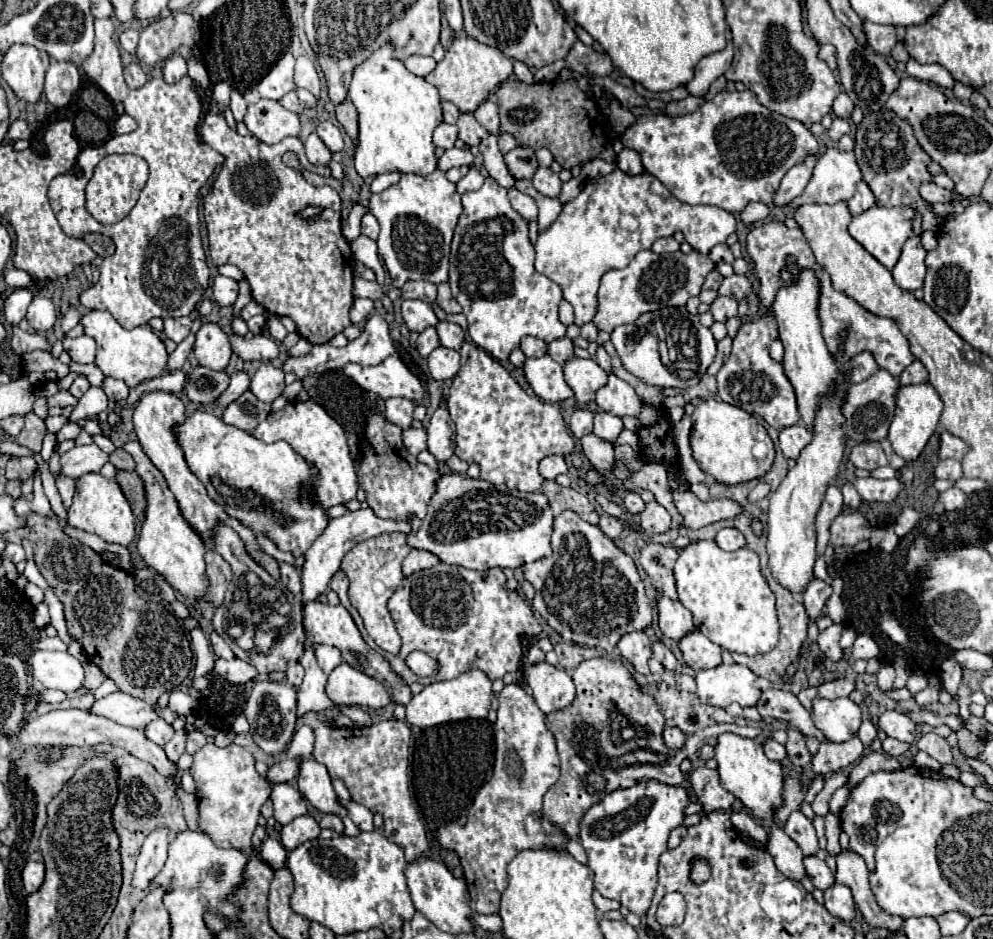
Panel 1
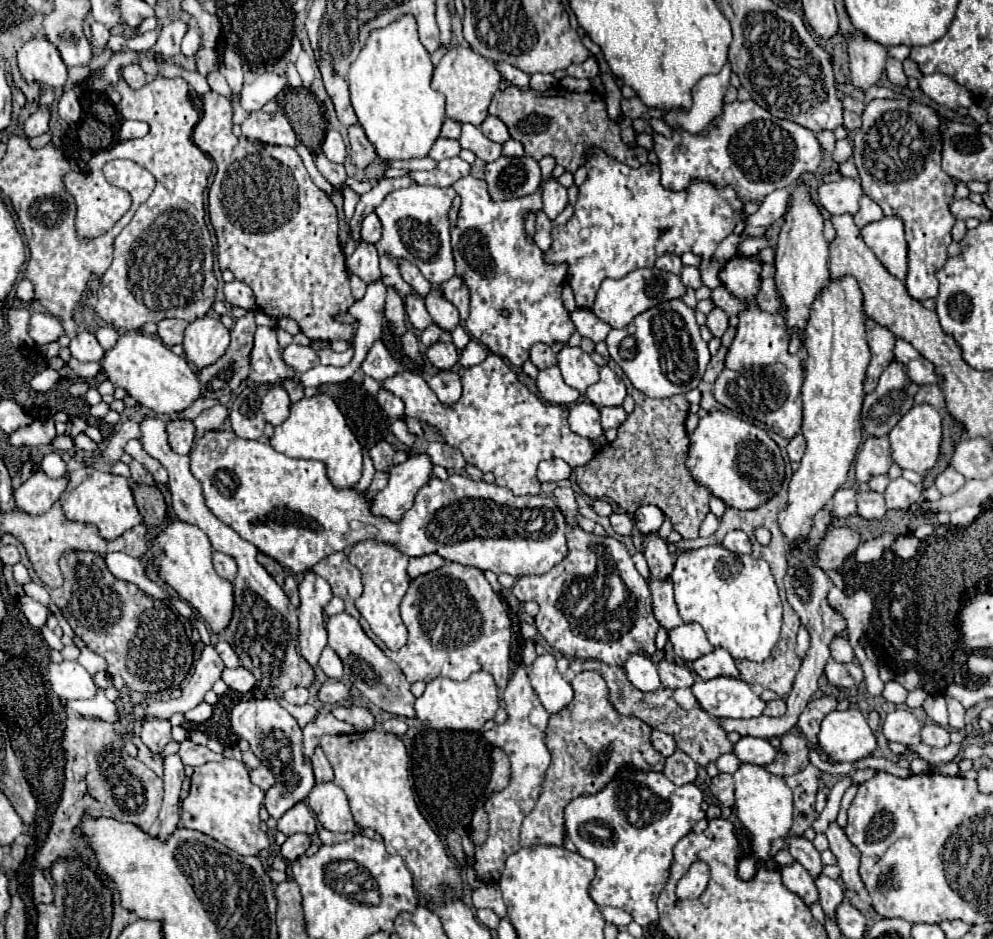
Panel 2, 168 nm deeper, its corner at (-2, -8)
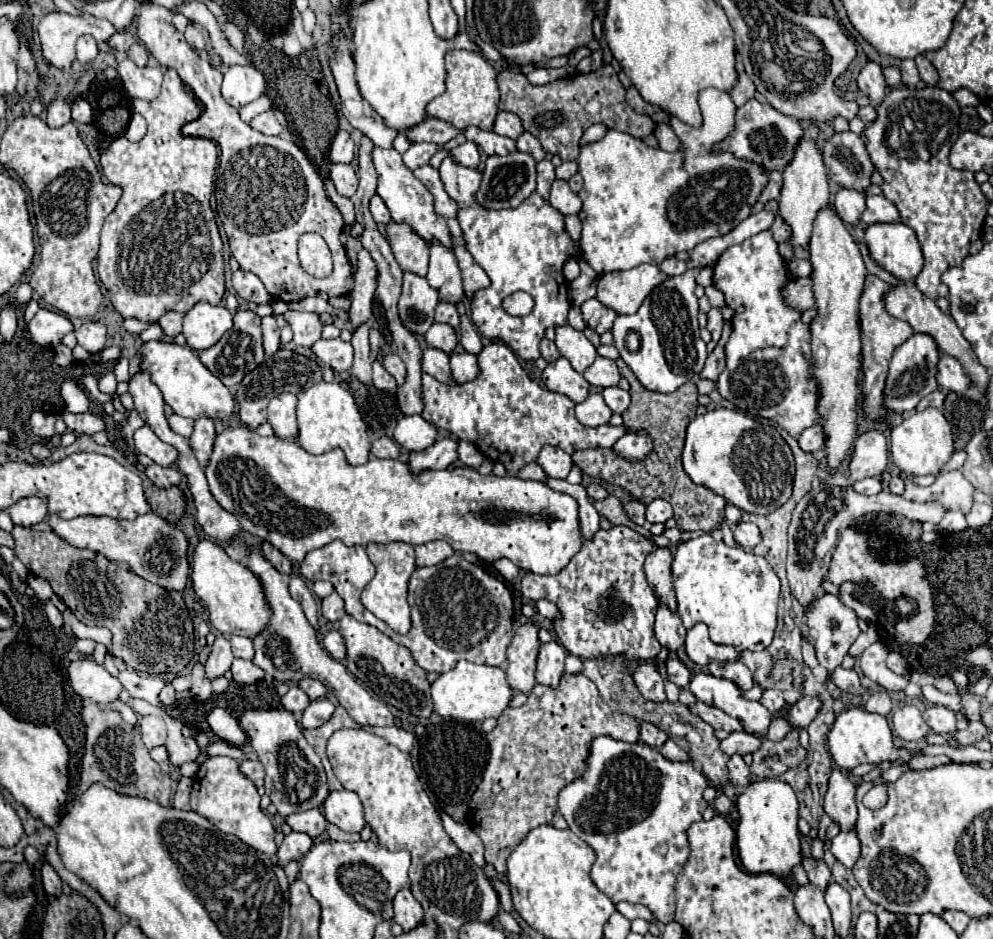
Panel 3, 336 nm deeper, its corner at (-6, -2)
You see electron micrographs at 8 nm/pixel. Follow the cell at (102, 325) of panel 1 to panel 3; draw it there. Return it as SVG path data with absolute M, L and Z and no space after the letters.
M148 341L142 347L144 363L140 369L148 369L152 375L152 381L160 387L164 401L174 409L174 413L190 419L198 417L210 417L210 419L220 419L228 421L232 411L234 411L234 395L230 393L224 383L212 375L202 361L198 359L198 353L190 347L180 347L176 343L166 343L166 341Z

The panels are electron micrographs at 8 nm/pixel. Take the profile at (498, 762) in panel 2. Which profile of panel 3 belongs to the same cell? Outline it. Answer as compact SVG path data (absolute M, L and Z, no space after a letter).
M564 673L564 675L562 675L562 681L558 683L558 689L550 689L548 685L538 685L538 683L536 683L534 689L532 689L530 695L528 695L528 701L526 701L522 707L508 707L508 709L504 709L504 713L498 717L498 725L486 735L488 745L490 745L490 759L488 759L488 765L486 765L486 769L484 769L484 773L482 773L482 785L478 785L478 789L476 789L476 791L472 793L472 797L470 797L470 809L472 809L472 815L474 815L474 825L472 825L472 827L474 827L474 831L478 833L478 837L482 839L482 843L484 843L484 847L486 847L486 861L492 863L492 865L496 867L496 871L506 871L506 859L508 859L508 855L510 855L510 853L514 851L514 847L524 839L524 835L528 833L528 829L538 827L538 825L544 825L544 823L552 823L552 813L556 811L558 791L560 791L564 785L572 783L574 779L578 779L578 777L584 773L584 759L586 759L586 755L588 755L590 741L592 741L594 737L598 737L598 735L610 735L610 737L614 737L614 739L634 743L634 741L638 741L638 719L628 717L628 715L622 715L622 713L614 713L614 711L600 699L600 693L598 693L596 685L594 685L588 677L584 677L582 673L580 673L580 675L568 675L568 673Z

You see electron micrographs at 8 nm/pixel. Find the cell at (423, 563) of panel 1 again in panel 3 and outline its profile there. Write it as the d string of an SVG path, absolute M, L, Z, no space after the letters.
M428 541L428 543L416 545L414 551L416 551L416 565L418 567L438 565L440 561L448 559L454 553L454 549L446 541Z

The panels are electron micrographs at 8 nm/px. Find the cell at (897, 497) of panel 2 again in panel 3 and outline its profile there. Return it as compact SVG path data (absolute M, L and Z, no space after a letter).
M946 471L946 473L940 473L930 487L918 487L918 485L912 485L910 479L906 479L906 491L902 497L918 503L936 501L946 511L968 513L974 503L972 493L974 493L974 487L970 485L970 481L964 477L962 471Z

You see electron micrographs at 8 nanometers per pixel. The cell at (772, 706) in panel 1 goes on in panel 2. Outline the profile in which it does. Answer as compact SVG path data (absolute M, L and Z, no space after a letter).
M778 699L778 701L768 701L764 713L766 713L768 717L782 717L782 715L786 715L786 703L784 703L782 699Z

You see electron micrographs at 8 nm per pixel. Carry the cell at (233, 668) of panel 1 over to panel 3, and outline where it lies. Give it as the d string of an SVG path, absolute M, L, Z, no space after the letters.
M236 659L232 663L232 673L234 673L236 683L254 683L254 681L264 679L264 671L246 659Z

